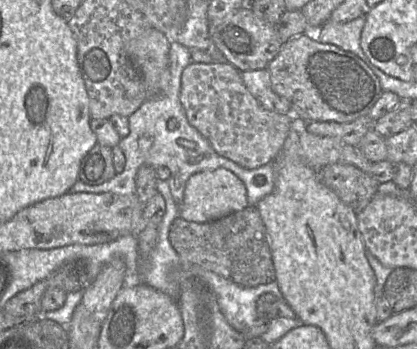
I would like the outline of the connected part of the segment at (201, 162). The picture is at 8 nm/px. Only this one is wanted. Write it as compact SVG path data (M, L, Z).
M177 41L170 43L169 72L170 82L166 89L156 96L148 97L142 105L128 118L130 132L121 138L119 146L125 156L126 165L122 173L110 180L91 185L80 178L71 187L69 193L110 193L116 195L136 194L136 175L142 165L150 165L156 170L161 166L169 168L171 174L168 179L171 194L179 205L184 198L184 191L188 179L195 173L217 168L225 168L233 172L245 185L248 205L255 206L266 195L273 191L275 184L276 166L273 163L253 169L244 168L237 163L219 155L209 141L194 128L187 119L185 110L180 101L181 74L192 63L189 48Z

